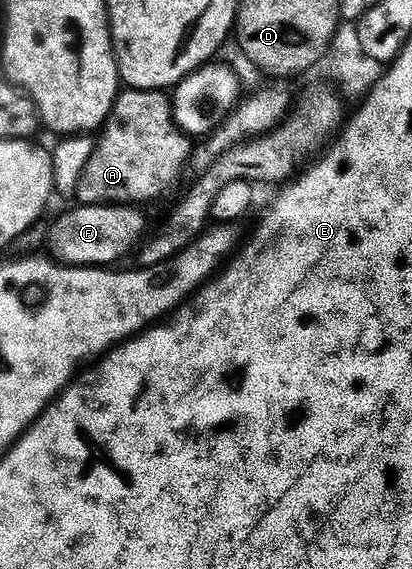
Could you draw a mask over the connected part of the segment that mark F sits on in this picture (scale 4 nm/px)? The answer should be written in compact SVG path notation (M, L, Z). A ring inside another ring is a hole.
M104 203L101 206L75 206L66 212L50 228L50 248L53 259L67 266L93 268L114 266L117 260L133 253L143 239L142 231L146 220L134 206L115 206Z

